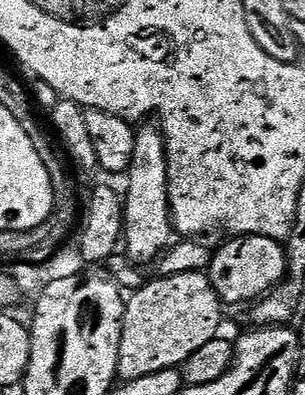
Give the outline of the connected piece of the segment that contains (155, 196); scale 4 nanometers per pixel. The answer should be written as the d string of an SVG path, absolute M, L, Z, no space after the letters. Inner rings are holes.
M152 123L136 129L134 159L126 175L128 189L124 191L124 237L127 256L136 263L153 262L165 252L174 237L174 226L169 207L168 156L164 135Z

